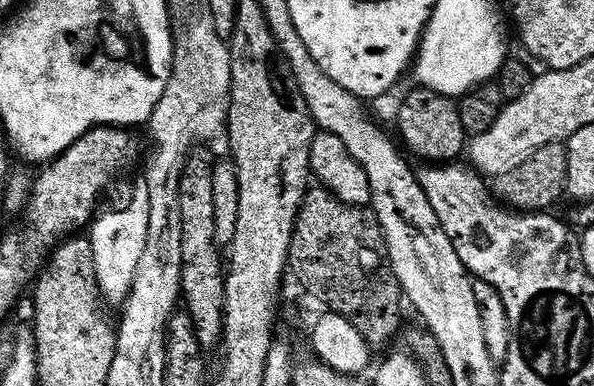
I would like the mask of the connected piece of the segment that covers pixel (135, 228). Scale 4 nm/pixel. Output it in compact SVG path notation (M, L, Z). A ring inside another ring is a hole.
M136 181L129 189L124 203L118 204L117 207L108 207L102 213L100 211L91 220L86 231L89 235L86 243L93 255L97 285L100 286L100 294L109 304L112 302L120 305L127 298L135 275L136 262L145 248L147 218L150 214L147 189L148 186L143 181Z

